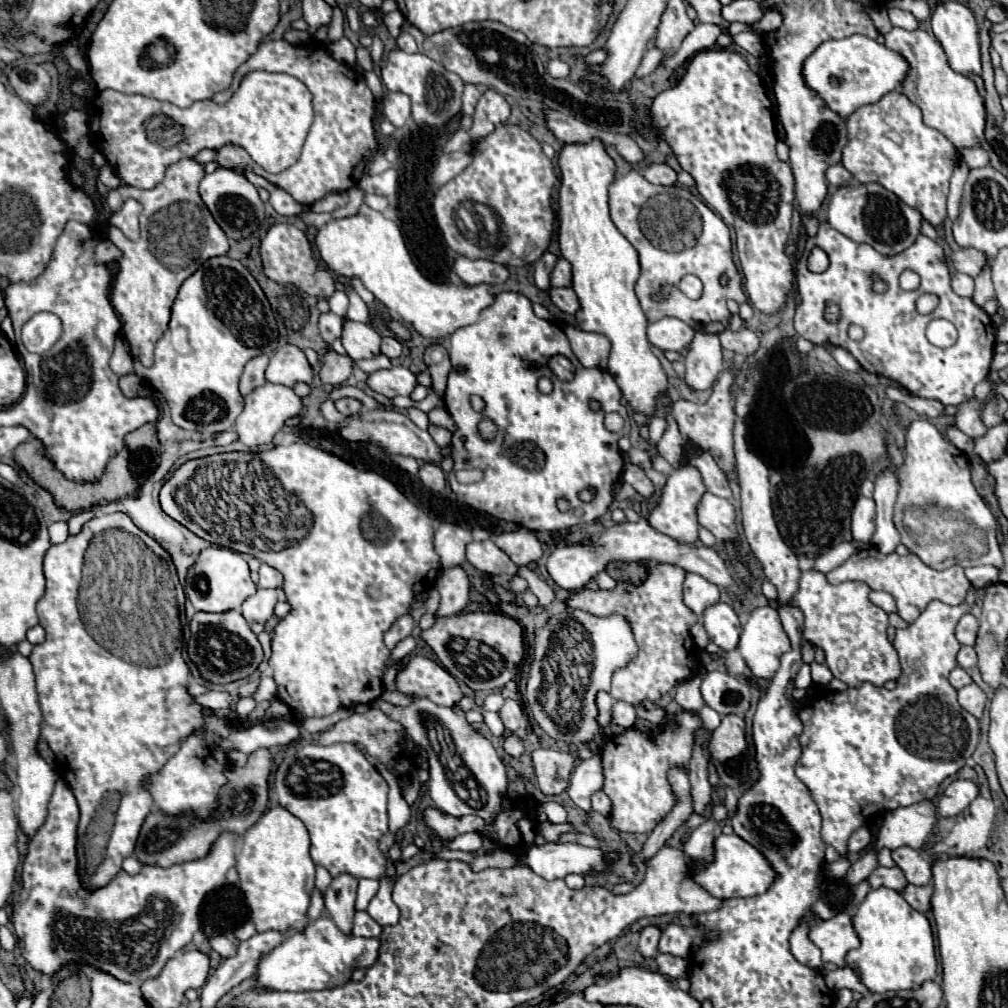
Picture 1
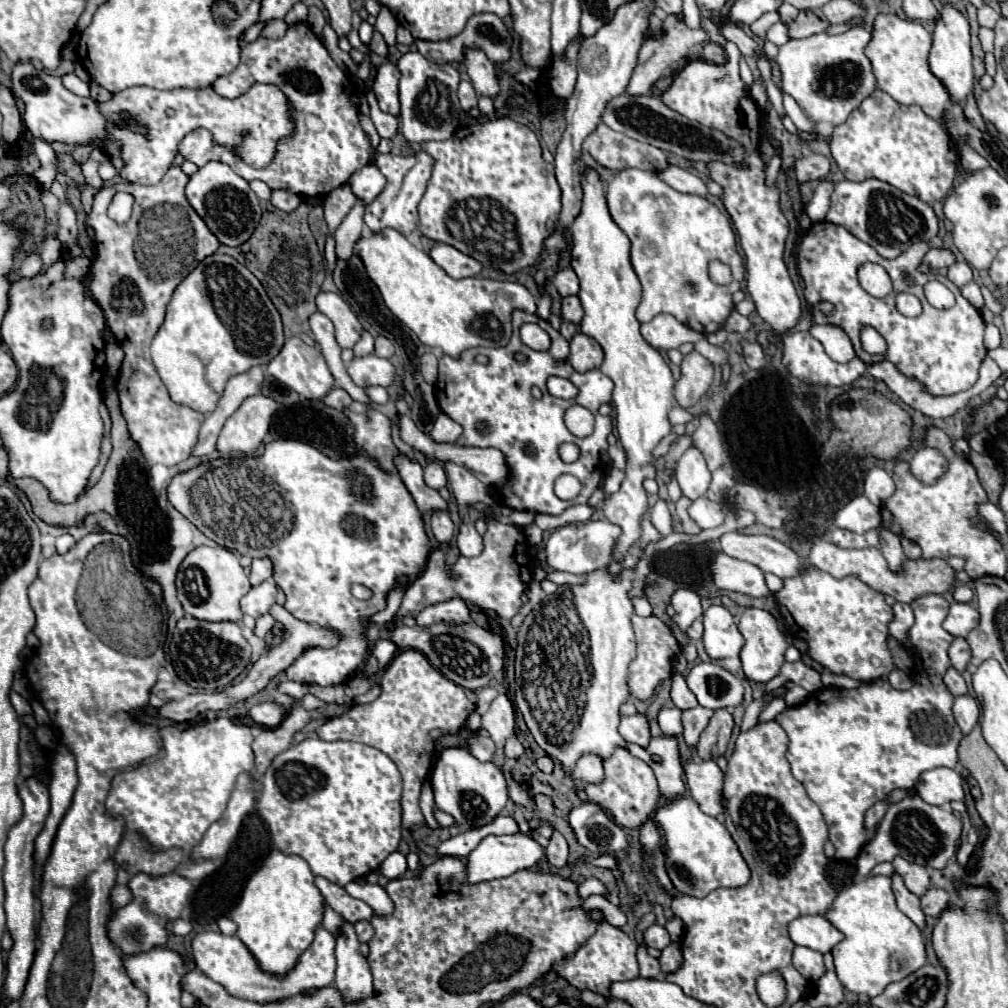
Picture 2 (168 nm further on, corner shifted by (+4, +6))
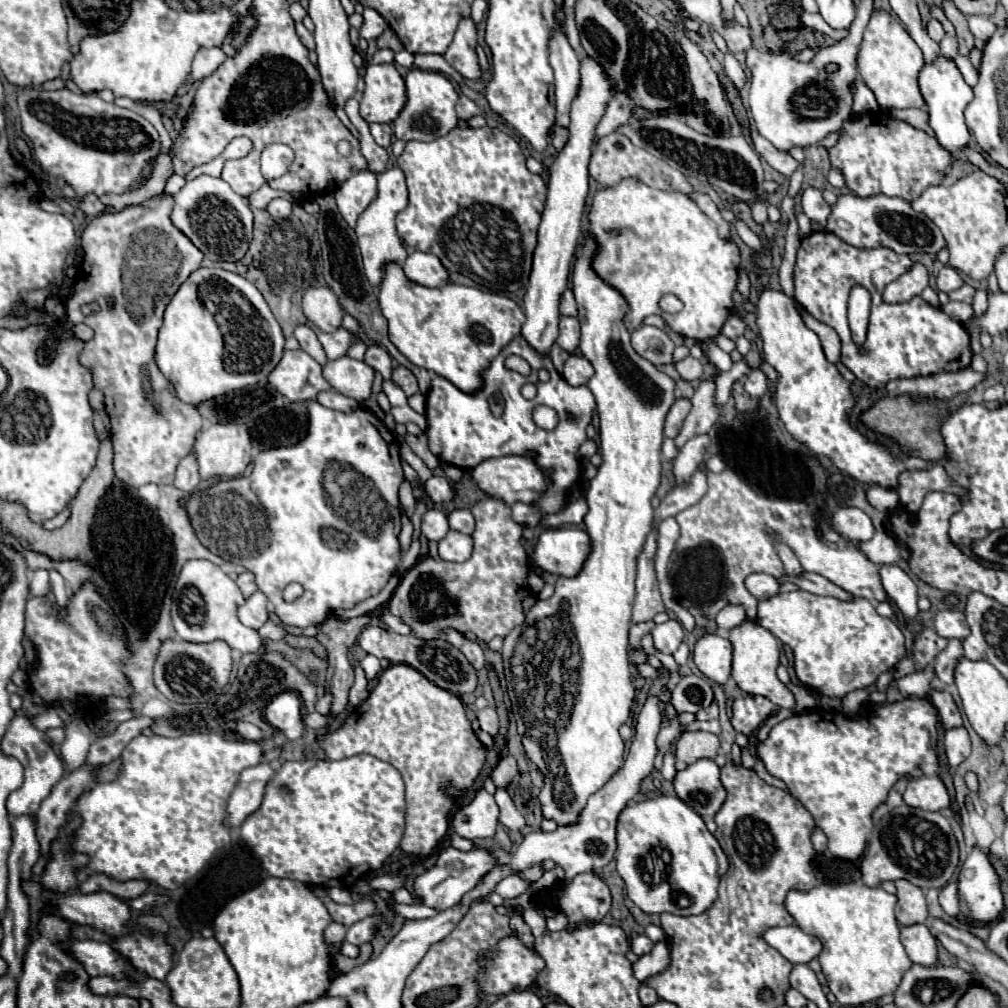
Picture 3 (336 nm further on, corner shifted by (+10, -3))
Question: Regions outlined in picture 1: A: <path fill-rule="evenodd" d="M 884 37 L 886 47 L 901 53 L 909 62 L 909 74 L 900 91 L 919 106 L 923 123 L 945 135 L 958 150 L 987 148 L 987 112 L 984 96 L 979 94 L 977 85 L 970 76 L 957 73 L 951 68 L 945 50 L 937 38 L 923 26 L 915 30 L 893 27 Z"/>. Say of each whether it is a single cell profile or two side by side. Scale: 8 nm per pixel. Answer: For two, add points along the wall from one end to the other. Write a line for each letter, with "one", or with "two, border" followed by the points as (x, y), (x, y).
A: one

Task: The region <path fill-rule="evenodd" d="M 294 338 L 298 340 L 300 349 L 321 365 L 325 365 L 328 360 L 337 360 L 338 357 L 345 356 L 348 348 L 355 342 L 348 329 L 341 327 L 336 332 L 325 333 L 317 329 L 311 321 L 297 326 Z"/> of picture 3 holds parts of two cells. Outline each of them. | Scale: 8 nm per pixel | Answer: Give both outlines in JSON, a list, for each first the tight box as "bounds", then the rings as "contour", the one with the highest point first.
[{"bounds":[306,321,355,360],"contour":[[[306,321],[306,325],[310,326],[317,334],[329,360],[337,360],[338,357],[345,356],[348,348],[352,347],[352,343],[355,342],[355,338],[352,337],[352,333],[348,329],[341,327],[336,332],[325,333],[321,332],[321,329],[317,329],[311,321]]]},{"bounds":[294,324,329,365],"contour":[[[306,324],[297,326],[294,330],[294,338],[298,340],[300,349],[307,352],[319,364],[325,365],[326,361],[329,360],[317,334],[310,326]]]}]

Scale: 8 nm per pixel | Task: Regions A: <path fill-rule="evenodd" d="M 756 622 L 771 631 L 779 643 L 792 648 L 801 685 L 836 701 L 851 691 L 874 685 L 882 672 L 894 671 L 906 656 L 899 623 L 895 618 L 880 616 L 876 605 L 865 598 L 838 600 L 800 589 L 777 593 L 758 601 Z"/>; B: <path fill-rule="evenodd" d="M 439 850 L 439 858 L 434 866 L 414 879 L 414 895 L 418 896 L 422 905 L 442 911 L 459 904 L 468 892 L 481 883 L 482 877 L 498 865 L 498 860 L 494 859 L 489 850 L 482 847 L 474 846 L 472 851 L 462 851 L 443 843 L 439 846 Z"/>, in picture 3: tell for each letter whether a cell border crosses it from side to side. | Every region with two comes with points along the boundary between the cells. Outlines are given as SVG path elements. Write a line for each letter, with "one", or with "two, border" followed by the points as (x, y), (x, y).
A: one
B: one

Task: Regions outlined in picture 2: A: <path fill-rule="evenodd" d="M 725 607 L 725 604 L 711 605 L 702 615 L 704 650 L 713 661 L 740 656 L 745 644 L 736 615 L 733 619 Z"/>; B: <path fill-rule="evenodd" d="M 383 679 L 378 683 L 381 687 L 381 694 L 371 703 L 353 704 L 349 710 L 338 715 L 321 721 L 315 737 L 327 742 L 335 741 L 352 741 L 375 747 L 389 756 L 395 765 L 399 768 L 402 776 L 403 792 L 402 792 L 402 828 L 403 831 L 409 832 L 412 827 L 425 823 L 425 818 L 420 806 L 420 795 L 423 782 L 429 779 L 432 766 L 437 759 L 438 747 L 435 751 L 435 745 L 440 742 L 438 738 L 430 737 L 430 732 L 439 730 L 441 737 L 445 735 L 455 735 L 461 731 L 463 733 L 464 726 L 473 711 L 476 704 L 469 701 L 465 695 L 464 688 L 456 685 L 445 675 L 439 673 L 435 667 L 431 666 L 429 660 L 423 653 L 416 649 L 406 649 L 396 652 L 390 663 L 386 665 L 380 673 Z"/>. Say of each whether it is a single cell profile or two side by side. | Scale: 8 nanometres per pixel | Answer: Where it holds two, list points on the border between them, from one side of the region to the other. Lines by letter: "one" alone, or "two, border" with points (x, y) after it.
A: one
B: one

